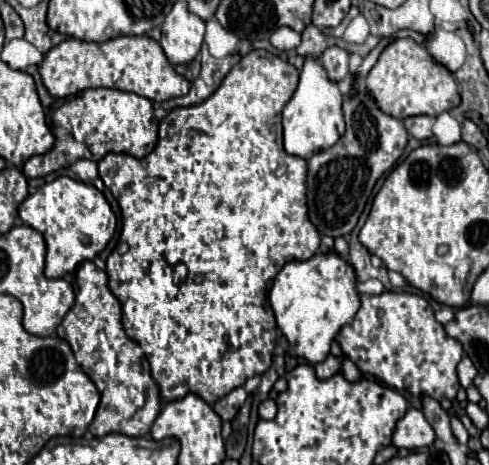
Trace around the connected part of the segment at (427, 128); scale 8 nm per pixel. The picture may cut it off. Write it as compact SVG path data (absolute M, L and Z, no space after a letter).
M417 115L417 117L407 117L405 121L405 127L407 127L407 133L419 141L425 141L433 135L433 123L435 123L435 117L429 117L429 115Z

